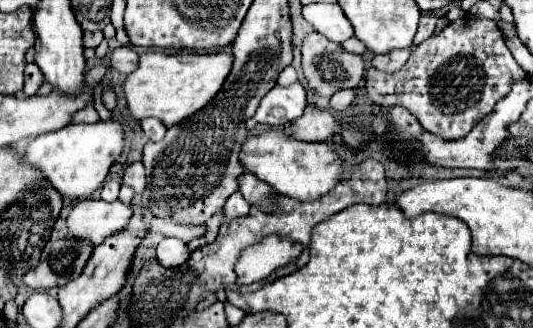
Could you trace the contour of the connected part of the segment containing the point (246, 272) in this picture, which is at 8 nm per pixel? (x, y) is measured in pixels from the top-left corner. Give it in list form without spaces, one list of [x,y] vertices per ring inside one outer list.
[[[269,237],[269,241],[245,249],[237,261],[235,271],[241,283],[261,281],[273,269],[293,261],[299,253],[301,245],[289,245],[289,241],[281,241],[281,237]]]

